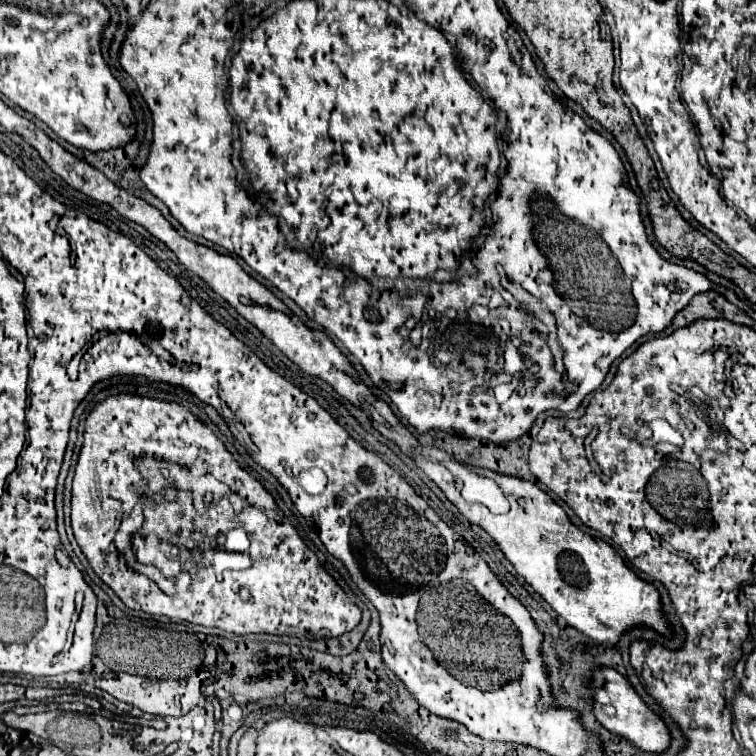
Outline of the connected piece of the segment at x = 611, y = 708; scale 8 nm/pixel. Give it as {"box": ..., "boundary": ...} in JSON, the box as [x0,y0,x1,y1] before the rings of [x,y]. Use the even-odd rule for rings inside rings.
{"box":[592,668,670,754],"boundary":[[[612,668],[594,670],[592,688],[594,688],[594,716],[606,730],[628,738],[634,746],[650,754],[660,754],[670,746],[670,732],[662,716],[646,706],[646,702],[636,694],[632,684],[622,674],[618,674]]]}

